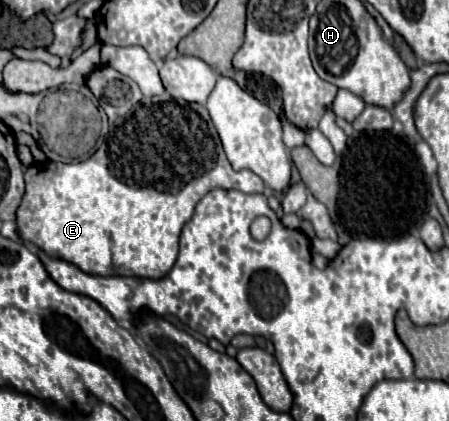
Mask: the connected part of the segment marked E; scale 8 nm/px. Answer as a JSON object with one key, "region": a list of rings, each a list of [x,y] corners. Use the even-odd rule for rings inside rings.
{"region":[[[168,94],[162,96],[152,96],[152,98],[142,98],[138,102],[138,110],[136,106],[106,134],[104,144],[84,162],[72,162],[72,164],[62,164],[62,162],[40,162],[40,164],[32,164],[26,170],[26,192],[22,198],[22,204],[18,208],[18,228],[24,236],[26,242],[42,248],[48,256],[54,258],[64,258],[72,264],[76,264],[80,270],[88,272],[88,274],[98,274],[98,276],[112,276],[112,274],[120,274],[120,276],[138,276],[138,278],[164,278],[164,274],[168,274],[168,270],[172,270],[176,258],[178,258],[178,250],[180,250],[180,232],[182,226],[186,222],[190,222],[196,204],[200,202],[200,198],[204,194],[208,194],[210,190],[222,188],[222,190],[240,190],[244,194],[262,194],[264,192],[264,182],[250,170],[232,170],[230,162],[226,160],[226,154],[222,150],[222,144],[218,140],[218,132],[210,120],[210,114],[204,106],[200,104],[190,104],[184,100],[176,100]]]}

